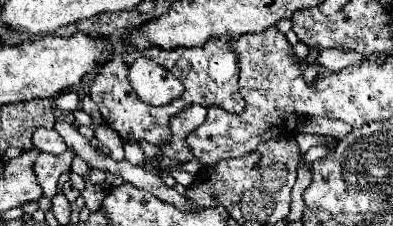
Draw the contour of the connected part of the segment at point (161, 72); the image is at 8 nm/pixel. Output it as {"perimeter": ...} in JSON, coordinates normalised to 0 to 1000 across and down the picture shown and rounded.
{"perimeter":[[[356,257],[331,292],[331,372],[361,451],[392,469],[422,469],[463,416],[463,363],[377,257]]]}

